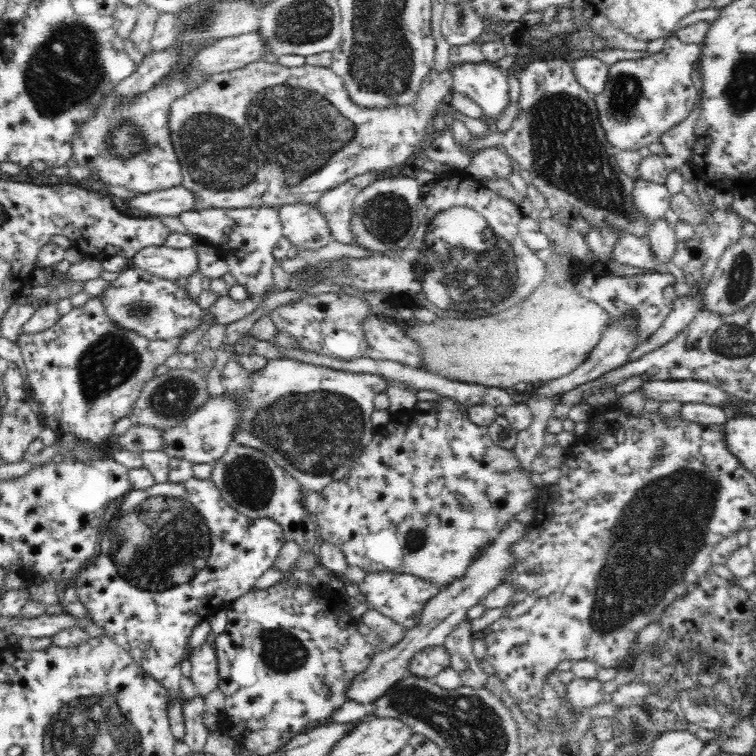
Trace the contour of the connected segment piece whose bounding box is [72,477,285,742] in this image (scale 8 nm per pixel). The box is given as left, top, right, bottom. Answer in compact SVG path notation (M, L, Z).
M192 477L183 483L165 482L156 483L148 490L134 490L132 489L126 496L122 508L118 514L111 520L111 525L108 531L114 534L111 542L110 556L108 554L98 554L93 558L91 564L85 567L80 573L76 574L74 578L73 587L76 589L78 601L86 607L91 620L94 624L102 626L105 634L110 637L117 645L127 649L131 653L133 660L138 664L144 672L151 678L154 678L166 691L168 691L168 720L170 723L170 730L177 741L183 742L186 732L185 718L183 713L183 704L186 703L182 699L180 691L180 679L183 678L181 674L181 663L189 660L189 654L192 650L189 646L189 638L192 630L200 624L203 620L209 619L215 615L215 612L223 610L227 603L235 601L238 598L252 592L254 590L255 582L266 572L272 568L276 558L279 556L280 550L284 547L285 539L281 531L281 526L274 523L268 518L260 518L260 520L252 520L246 516L241 515L235 508L232 508L220 495L220 490L212 479L196 479Z

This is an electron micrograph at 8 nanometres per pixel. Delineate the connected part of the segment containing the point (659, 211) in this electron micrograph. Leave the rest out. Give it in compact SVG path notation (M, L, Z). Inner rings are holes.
M636 179L633 192L634 208L652 223L664 216L664 212L671 208L671 195L662 184L655 184L643 179Z

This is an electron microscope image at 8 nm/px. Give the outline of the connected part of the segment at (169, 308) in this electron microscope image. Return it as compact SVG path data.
M138 267L125 268L103 292L108 316L122 328L135 331L149 340L171 340L188 335L200 325L204 310L188 299L186 289Z

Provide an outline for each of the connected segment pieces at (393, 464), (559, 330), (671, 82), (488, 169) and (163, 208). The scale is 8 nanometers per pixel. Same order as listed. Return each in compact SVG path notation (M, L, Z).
M448 397L437 398L436 400L432 400L432 407L427 411L418 411L416 407L412 407L411 409L400 410L400 411L391 411L390 418L385 425L378 425L374 430L374 436L369 444L365 445L364 450L361 452L360 456L357 457L356 462L352 464L350 470L348 470L346 476L343 479L335 480L325 486L321 491L319 491L319 503L317 506L317 510L312 514L312 519L314 520L317 526L318 539L320 542L334 544L337 548L340 548L340 551L344 554L346 558L346 563L350 566L355 566L367 574L378 573L378 572L392 572L393 574L410 574L412 576L420 577L420 579L424 579L426 581L430 581L431 584L438 586L441 590L452 586L452 584L456 584L455 582L458 579L461 579L464 575L467 574L471 565L479 558L481 553L487 549L490 545L494 544L496 540L498 540L500 536L500 532L503 532L506 526L510 526L510 522L514 520L514 517L522 510L526 510L528 505L534 501L534 494L536 485L532 483L530 480L530 475L532 471L526 470L518 460L518 457L514 454L513 450L503 448L501 449L496 445L496 443L492 442L491 436L489 435L487 427L480 426L478 424L474 424L474 421L470 420L468 416L469 407L465 404L458 402L457 400L450 399Z
M553 254L547 265L547 276L543 282L528 295L524 302L513 305L504 312L474 320L438 318L434 324L420 324L409 327L406 335L422 348L423 368L440 376L467 383L500 387L512 391L514 384L526 382L538 386L575 371L591 354L610 326L610 313L593 300L582 296L571 280L568 267L558 262Z
M668 36L665 40L663 50L658 52L658 54L650 55L639 60L620 60L619 62L610 65L606 90L604 90L602 94L598 94L594 97L600 116L600 125L602 125L602 129L605 130L606 138L611 142L612 146L620 150L626 150L626 148L638 150L641 146L648 146L649 144L652 144L652 142L658 142L662 132L666 132L666 130L680 125L680 122L683 122L688 118L696 108L696 96L698 93L694 87L694 82L692 82L692 73L694 64L698 62L700 54L701 46L699 46L699 44L683 44L680 40L677 40L676 36Z
M488 147L479 150L474 154L473 161L466 171L474 179L506 179L516 169L513 160L505 153L502 148Z
M182 186L168 188L167 190L135 194L133 198L126 199L126 208L144 212L150 217L163 216L178 217L183 212L191 211L195 197L192 192Z

